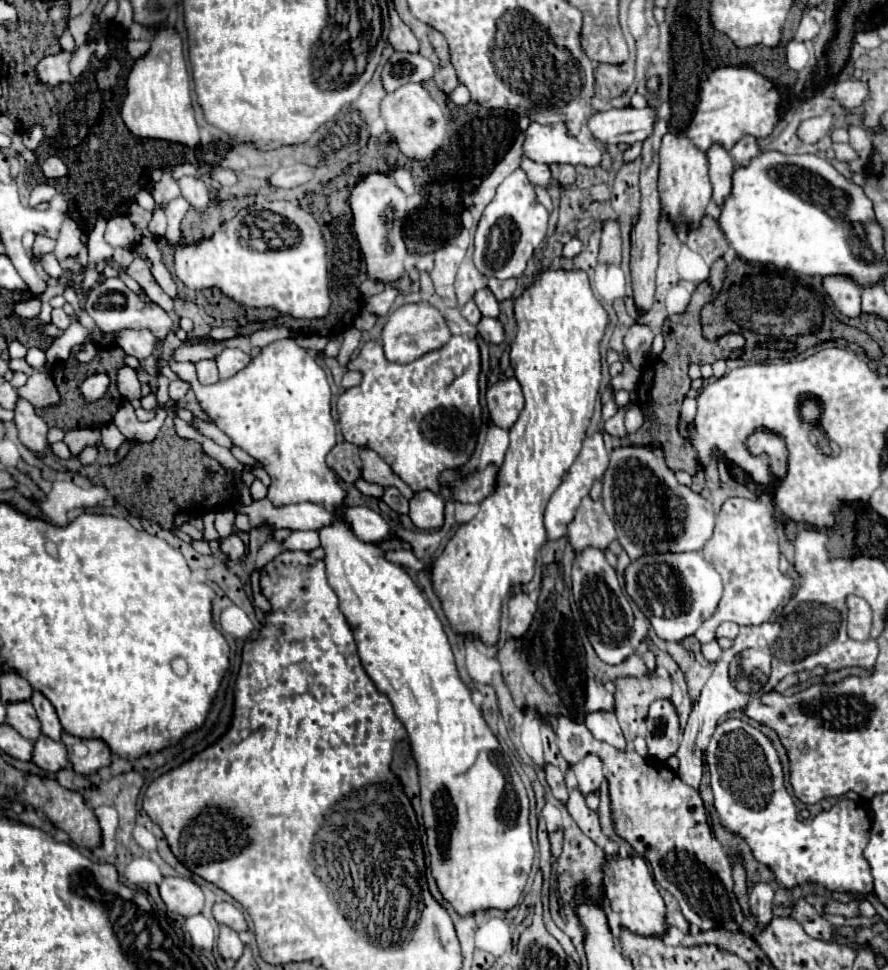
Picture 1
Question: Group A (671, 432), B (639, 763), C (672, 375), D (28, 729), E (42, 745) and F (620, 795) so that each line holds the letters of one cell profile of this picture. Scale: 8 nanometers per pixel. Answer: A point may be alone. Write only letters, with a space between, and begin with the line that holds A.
A C
B F
D
E

